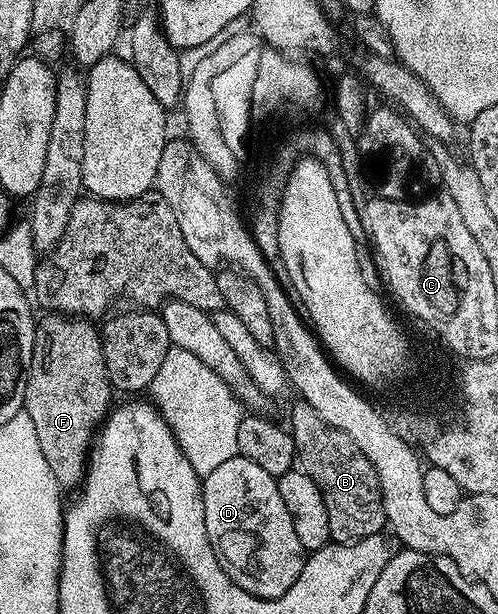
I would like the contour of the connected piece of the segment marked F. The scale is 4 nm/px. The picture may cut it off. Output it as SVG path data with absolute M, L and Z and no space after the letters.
M59 313L45 314L45 319L42 318L36 324L36 336L34 337L34 349L30 357L30 369L26 377L26 397L24 398L24 411L30 417L30 421L34 421L34 430L38 433L38 445L42 449L42 457L46 457L46 465L50 465L50 473L54 473L57 483L61 488L75 488L81 482L82 472L86 467L86 460L90 455L90 448L94 443L94 432L103 424L108 417L108 412L114 406L114 388L112 382L108 380L106 373L106 361L102 353L102 341L100 340L101 332L98 330L95 322L89 321L83 317L73 317L70 315L61 315Z

